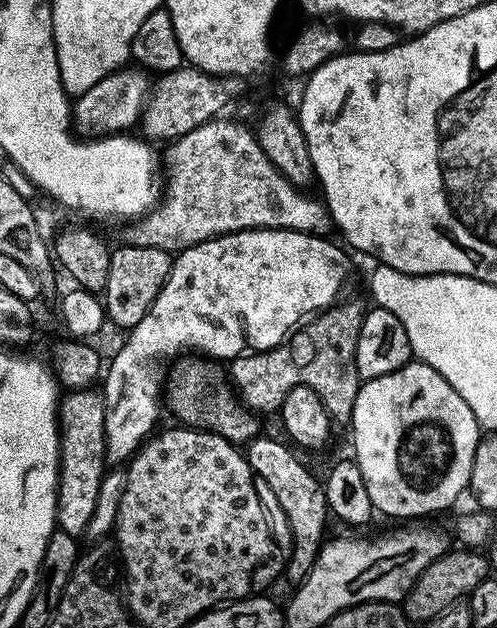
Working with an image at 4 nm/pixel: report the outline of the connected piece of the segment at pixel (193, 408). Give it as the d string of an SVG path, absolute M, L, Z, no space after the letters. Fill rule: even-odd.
M202 355L180 356L170 366L165 377L166 408L168 405L172 415L179 420L176 422L182 423L184 426L206 429L221 435L226 441L232 443L252 441L254 437L260 436L260 418L236 396L225 376L224 366L222 369L219 365L222 364Z

